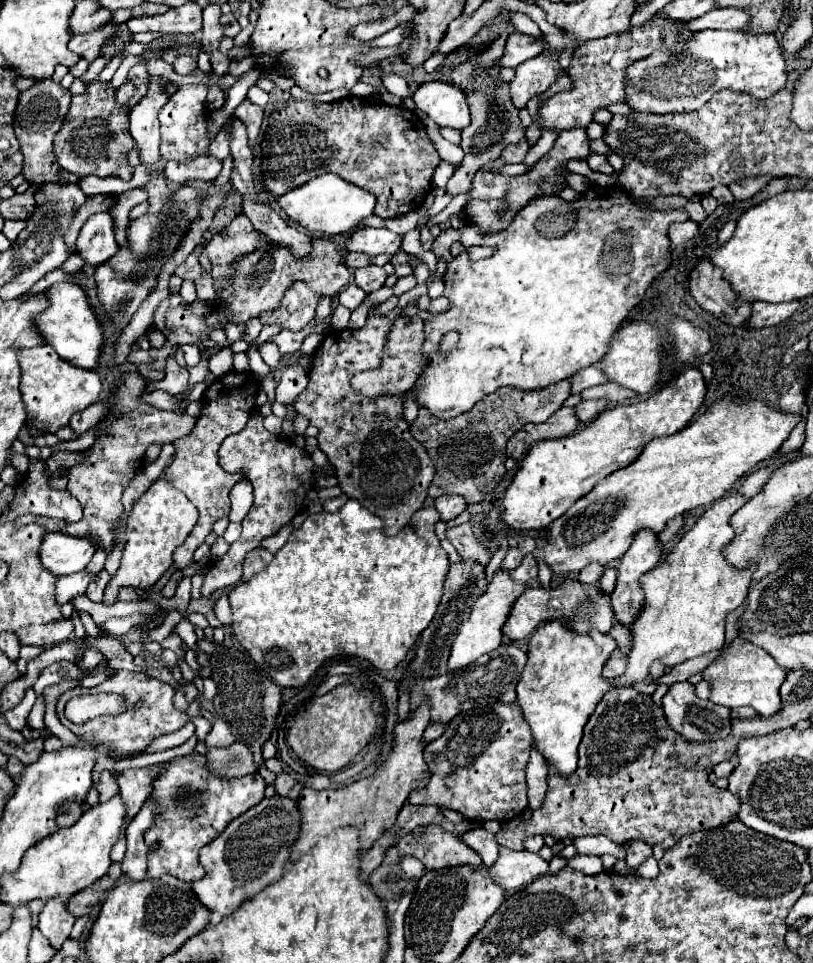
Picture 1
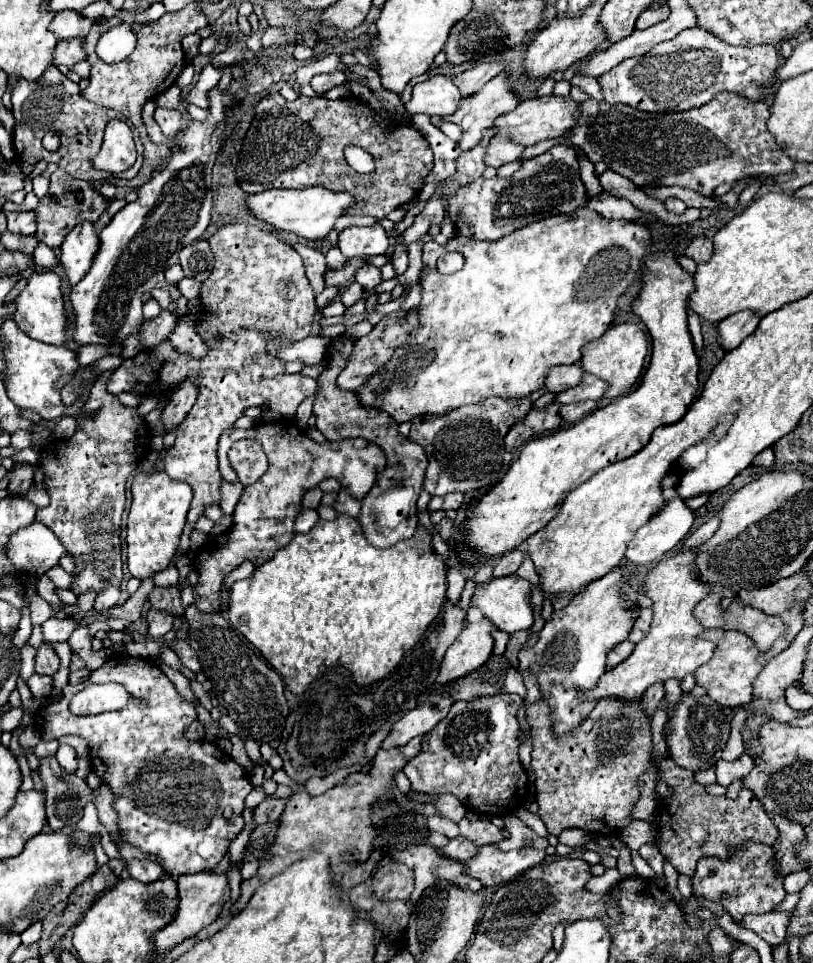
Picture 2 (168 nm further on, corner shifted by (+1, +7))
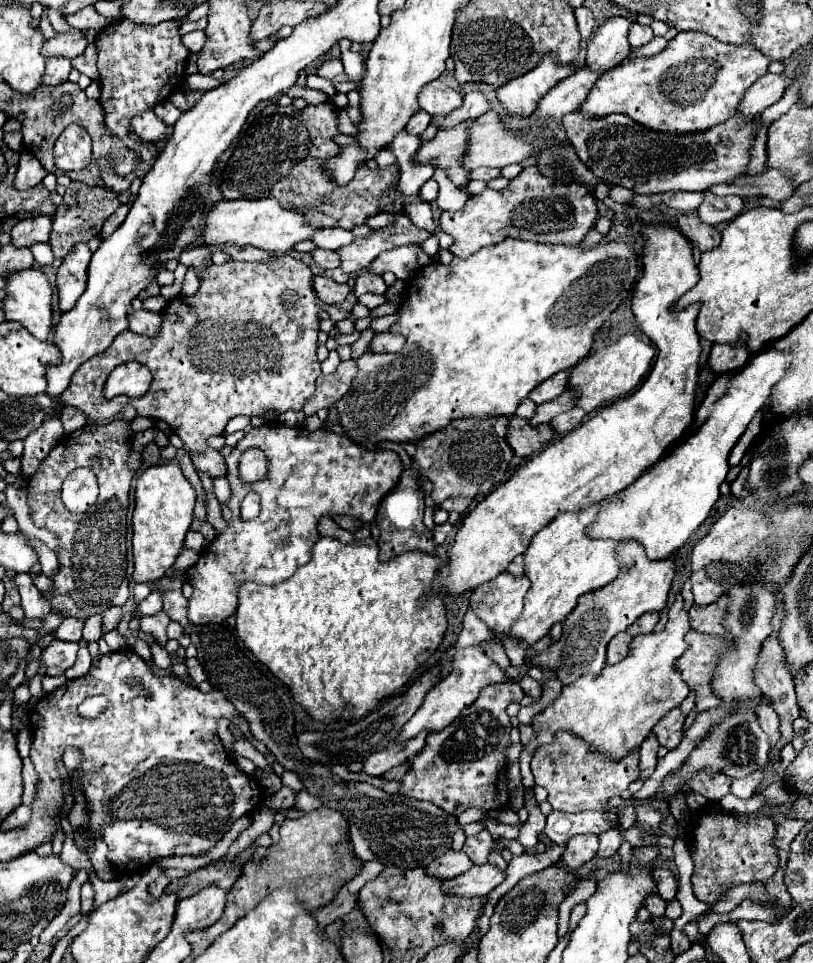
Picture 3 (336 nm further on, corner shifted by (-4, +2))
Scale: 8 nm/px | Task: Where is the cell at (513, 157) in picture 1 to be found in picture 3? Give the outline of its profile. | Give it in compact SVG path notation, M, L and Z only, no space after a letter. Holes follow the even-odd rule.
M479 167L479 169L473 169L469 173L469 181L477 179L477 181L489 181L489 179L495 179L499 177L499 169L491 169L491 167Z

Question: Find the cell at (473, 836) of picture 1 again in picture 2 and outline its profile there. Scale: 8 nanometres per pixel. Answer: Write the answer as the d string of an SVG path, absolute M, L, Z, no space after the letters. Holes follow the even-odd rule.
M456 836L452 838L442 850L440 850L444 856L450 856L454 860L470 860L478 854L478 848L474 842L470 842L468 838L464 836Z

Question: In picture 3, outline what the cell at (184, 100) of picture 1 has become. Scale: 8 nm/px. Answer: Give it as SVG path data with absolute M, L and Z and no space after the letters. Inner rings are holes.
M151 109L137 113L137 117L131 119L131 127L145 141L159 141L165 135L163 121Z

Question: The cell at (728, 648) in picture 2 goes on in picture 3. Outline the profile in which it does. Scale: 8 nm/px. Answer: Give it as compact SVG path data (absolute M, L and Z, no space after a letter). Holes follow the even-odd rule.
M689 631L685 635L687 641L687 651L675 661L675 667L683 673L683 679L687 681L689 689L695 691L695 709L707 711L711 707L719 707L721 703L717 701L713 689L711 689L711 675L717 667L719 657L723 655L725 647L729 643L721 643L713 635L703 635L697 631Z

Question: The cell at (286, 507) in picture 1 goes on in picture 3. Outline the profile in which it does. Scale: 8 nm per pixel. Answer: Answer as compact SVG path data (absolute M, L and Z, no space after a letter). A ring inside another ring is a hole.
M269 423L269 425L253 427L249 433L245 433L245 437L237 443L237 447L235 447L227 457L225 457L225 467L227 467L227 475L225 475L225 477L227 477L229 487L231 487L231 501L225 503L225 505L221 505L221 515L223 515L227 527L217 533L217 537L213 539L213 543L207 547L207 551L203 551L203 553L199 555L199 561L197 561L191 569L187 569L187 573L185 573L189 585L193 587L193 595L191 595L191 599L189 599L189 621L191 621L193 625L209 625L209 623L223 625L223 623L237 611L237 593L239 593L239 587L241 587L243 583L249 583L249 581L251 581L251 583L259 583L259 585L277 585L277 583L285 581L287 577L291 577L291 575L297 571L297 567L309 563L309 561L311 561L313 545L315 545L317 539L319 539L317 523L319 523L319 519L321 519L323 515L329 515L329 517L333 517L333 515L351 515L351 517L355 517L355 519L359 519L359 521L363 521L363 523L375 521L375 515L377 515L377 509L379 509L381 499L399 483L399 477L401 477L401 473L403 473L403 463L401 463L401 459L399 459L399 455L397 455L395 451L387 451L387 449L385 449L385 451L383 451L383 449L367 451L367 449L361 449L359 445L355 445L353 441L349 441L345 435L335 435L333 431L329 431L329 429L325 429L325 427L321 427L321 429L317 429L317 431L307 431L307 429L303 429L303 427L285 427L283 423ZM249 447L259 447L259 449L265 453L267 461L269 461L269 469L267 469L265 479L255 481L255 483L241 481L238 471L239 462L227 460L227 457L241 457L243 451L247 451ZM249 491L255 491L255 493L261 495L261 515L259 515L257 519L253 519L253 521L243 521L243 519L241 519L241 513L239 513L239 505L241 505L243 497L245 497Z

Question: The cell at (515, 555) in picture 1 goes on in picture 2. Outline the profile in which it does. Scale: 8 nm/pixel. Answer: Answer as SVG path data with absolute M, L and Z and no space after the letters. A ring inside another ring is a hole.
M518 548L502 554L500 560L498 560L498 564L494 566L494 578L502 578L502 576L514 574L518 570L520 562L522 562L522 556L524 556L524 552L518 550Z

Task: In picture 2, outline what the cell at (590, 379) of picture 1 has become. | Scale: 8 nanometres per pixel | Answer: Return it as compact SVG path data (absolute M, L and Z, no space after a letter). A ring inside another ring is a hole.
M576 362L576 364L570 364L570 366L554 366L550 372L548 372L548 378L546 378L546 388L550 392L564 392L568 388L574 388L580 384L580 380L584 378L584 370L582 370L582 364Z

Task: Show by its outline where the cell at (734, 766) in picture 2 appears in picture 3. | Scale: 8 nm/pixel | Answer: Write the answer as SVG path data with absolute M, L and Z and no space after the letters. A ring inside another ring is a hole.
M755 771L751 773L751 777L745 777L745 779L733 779L731 793L737 795L739 799L749 799L755 793L761 779L763 779L763 771Z

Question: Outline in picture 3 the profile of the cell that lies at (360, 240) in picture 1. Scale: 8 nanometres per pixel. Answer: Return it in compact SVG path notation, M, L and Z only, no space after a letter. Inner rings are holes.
M397 213L387 227L371 231L365 237L357 237L357 239L353 239L351 245L337 249L337 255L341 259L339 269L347 275L359 273L379 253L395 249L395 247L411 245L411 243L421 245L429 237L431 237L431 233L417 229L405 213Z

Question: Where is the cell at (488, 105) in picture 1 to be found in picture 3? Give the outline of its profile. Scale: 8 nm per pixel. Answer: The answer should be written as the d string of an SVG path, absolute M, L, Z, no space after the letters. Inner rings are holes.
M407 245L407 247L397 247L391 251L385 251L367 269L373 275L383 275L385 271L389 271L397 279L409 281L411 277L415 277L417 269L419 269L419 265L417 265L419 249L421 249L419 245Z

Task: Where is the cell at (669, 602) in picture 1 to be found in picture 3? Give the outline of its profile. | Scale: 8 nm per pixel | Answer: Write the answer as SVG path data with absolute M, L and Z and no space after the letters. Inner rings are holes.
M677 597L669 609L667 627L661 633L635 637L629 655L617 665L605 665L599 675L587 673L575 683L563 687L561 695L541 713L533 717L533 737L527 743L529 753L541 745L549 745L557 731L569 731L581 737L593 753L607 755L611 761L621 761L649 737L657 721L677 707L689 693L689 687L675 669L675 659L685 653L683 641L689 631L689 617L683 611L683 599Z

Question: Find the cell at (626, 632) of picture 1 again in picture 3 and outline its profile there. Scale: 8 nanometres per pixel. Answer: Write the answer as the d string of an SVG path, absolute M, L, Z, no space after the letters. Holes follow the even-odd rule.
M645 613L643 617L639 617L639 621L635 621L633 625L627 627L627 633L631 637L643 635L643 633L651 633L653 627L657 625L657 621L659 621L659 613Z

